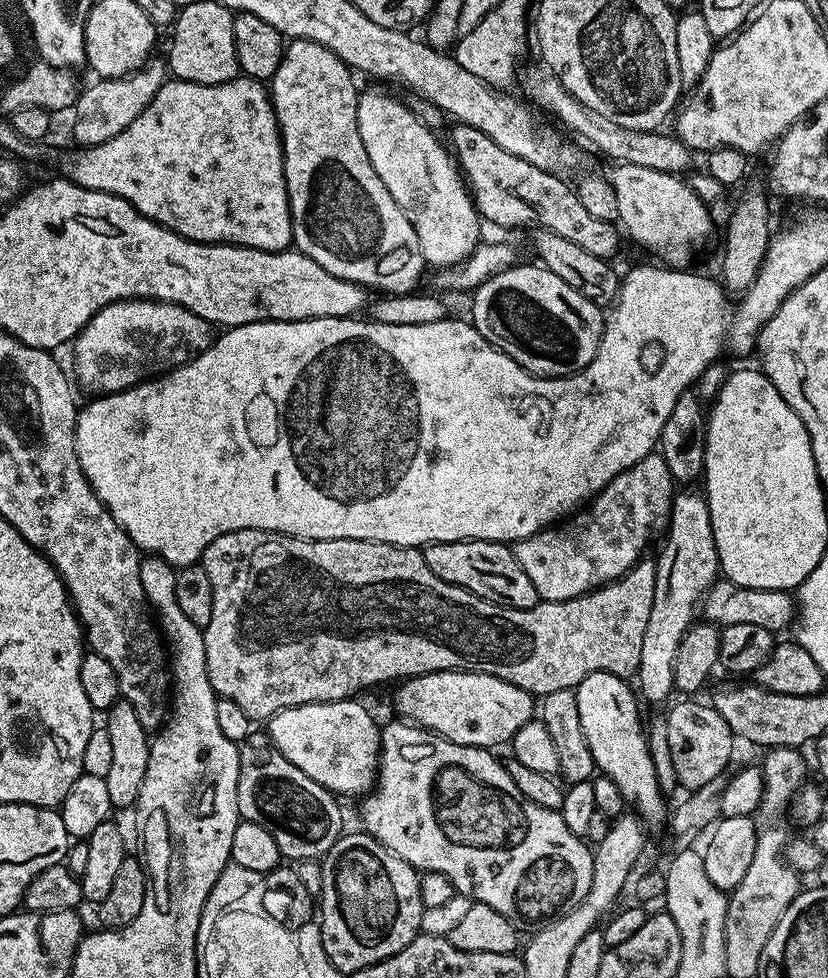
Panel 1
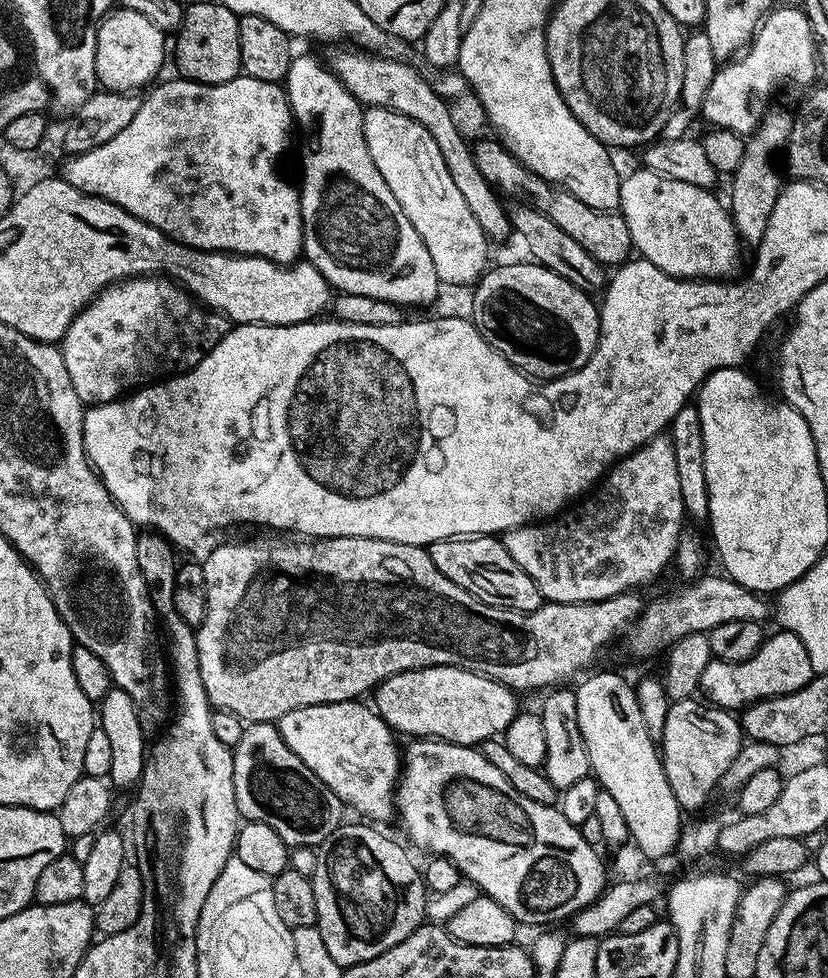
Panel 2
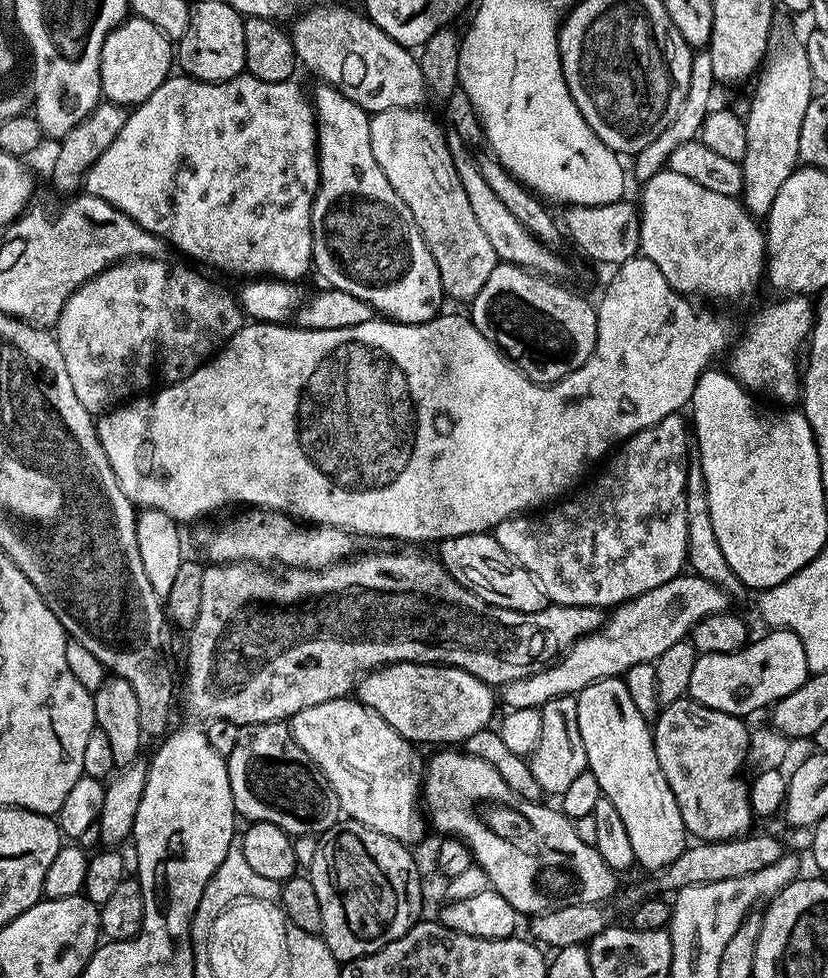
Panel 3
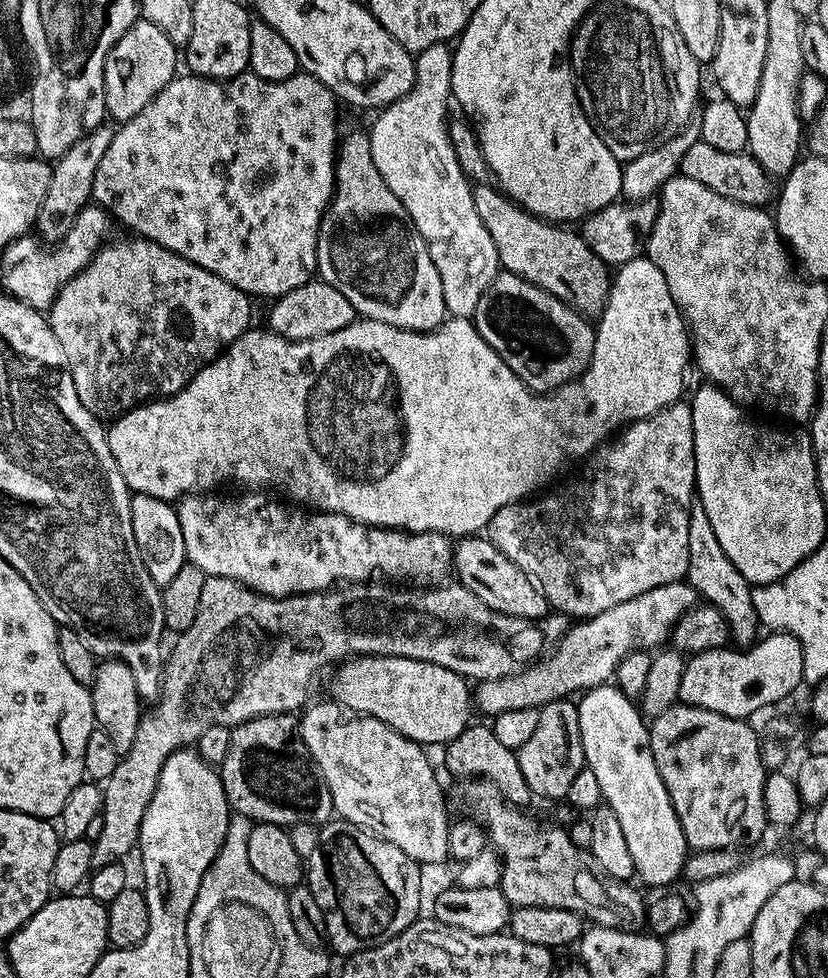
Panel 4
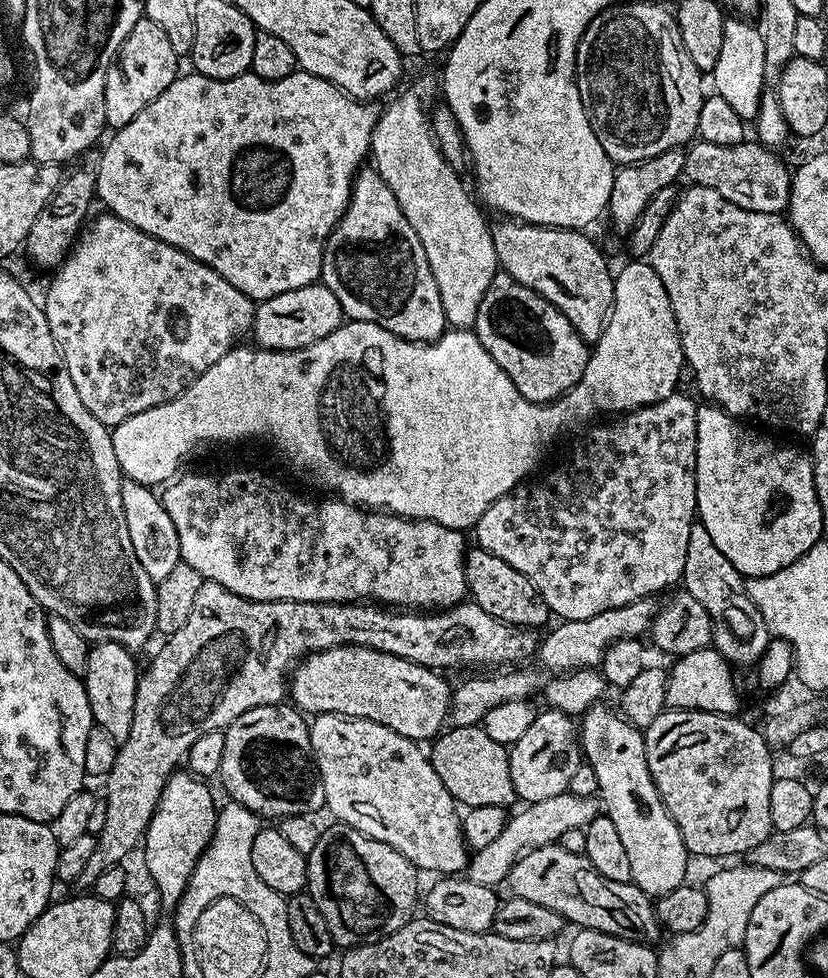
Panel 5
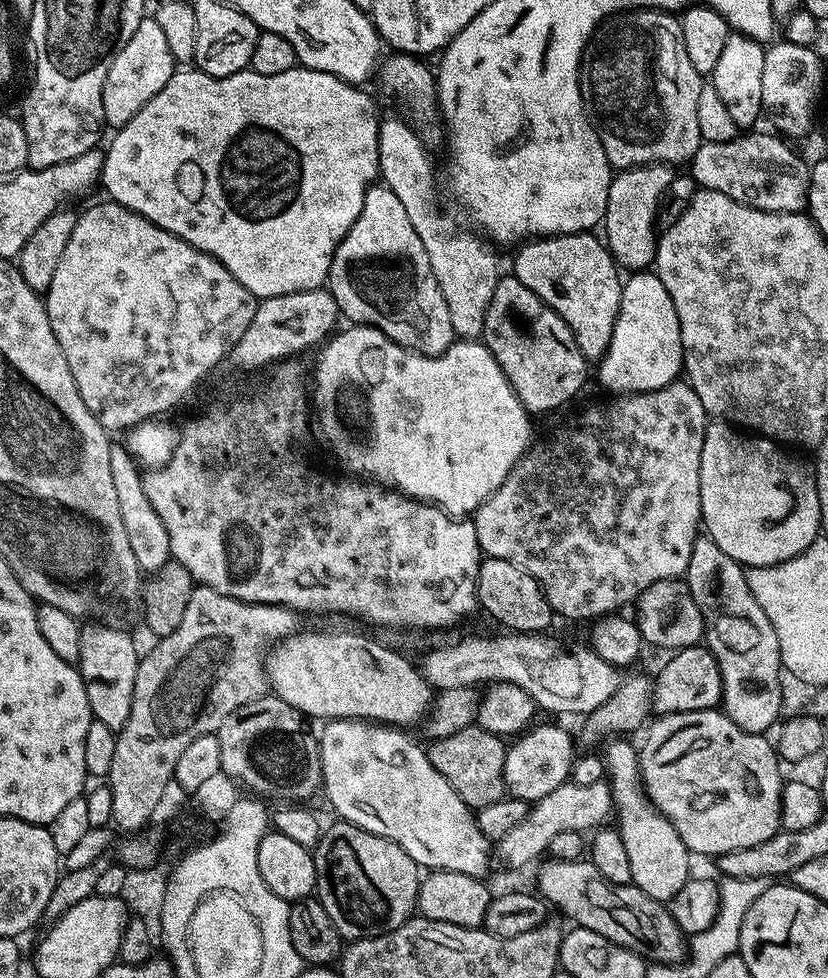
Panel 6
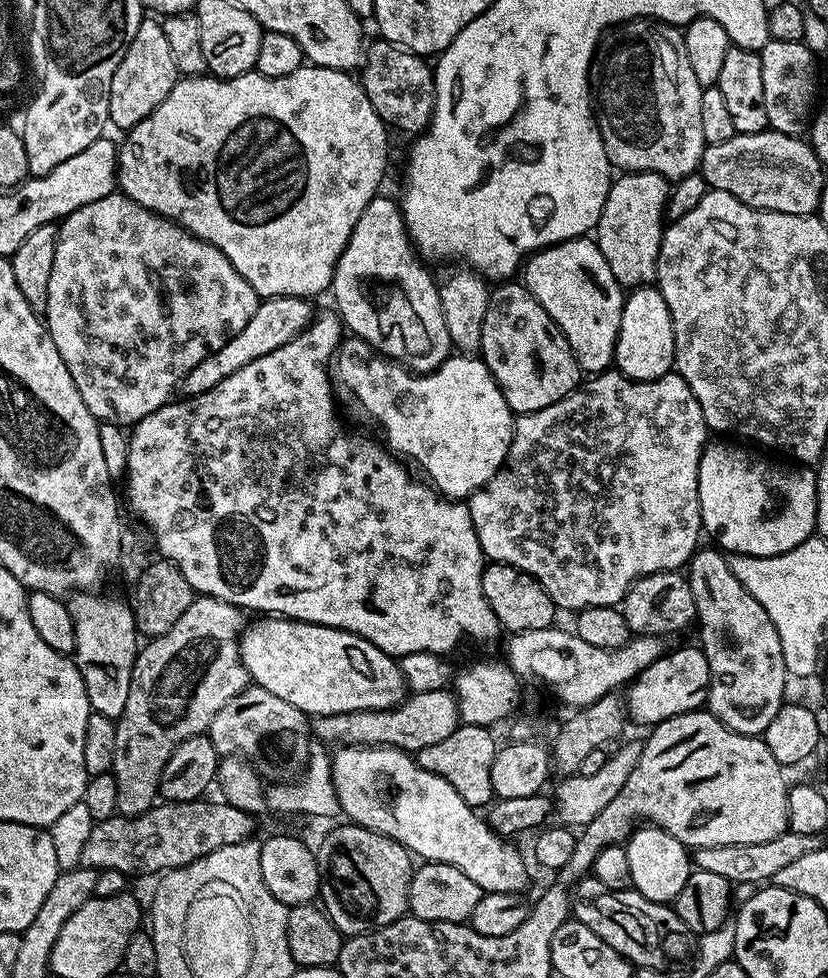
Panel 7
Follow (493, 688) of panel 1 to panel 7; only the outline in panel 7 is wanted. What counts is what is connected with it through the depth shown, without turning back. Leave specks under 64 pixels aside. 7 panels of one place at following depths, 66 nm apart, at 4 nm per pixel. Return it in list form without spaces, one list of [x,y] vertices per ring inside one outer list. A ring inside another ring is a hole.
[[[260,618],[257,624],[249,623],[240,637],[240,660],[246,666],[251,683],[270,690],[290,706],[298,706],[310,718],[346,714],[362,710],[386,710],[394,708],[406,696],[404,675],[393,657],[386,655],[378,646],[366,642],[353,632],[331,628],[321,624],[307,624],[287,618]]]

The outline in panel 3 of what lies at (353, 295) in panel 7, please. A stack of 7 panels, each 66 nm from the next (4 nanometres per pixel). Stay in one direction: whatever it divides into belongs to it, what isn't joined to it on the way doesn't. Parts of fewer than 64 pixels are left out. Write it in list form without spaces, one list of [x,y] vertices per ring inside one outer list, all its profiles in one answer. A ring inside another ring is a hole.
[[[323,82],[317,83],[317,85],[316,96],[314,92],[314,107],[316,109],[316,154],[320,158],[320,184],[316,187],[316,197],[312,203],[312,263],[315,271],[317,273],[320,271],[325,285],[338,290],[346,290],[346,294],[354,294],[354,298],[362,298],[362,302],[366,302],[372,307],[373,313],[395,320],[397,324],[425,324],[427,320],[436,319],[441,315],[443,308],[440,307],[443,306],[444,300],[446,301],[442,278],[438,274],[434,254],[430,254],[430,250],[414,222],[414,214],[410,214],[406,202],[402,202],[402,198],[398,198],[394,186],[390,186],[390,182],[386,182],[386,174],[382,174],[382,166],[378,166],[378,158],[374,158],[374,146],[370,146],[372,116],[362,106],[350,102],[350,98],[343,96],[338,89]]]

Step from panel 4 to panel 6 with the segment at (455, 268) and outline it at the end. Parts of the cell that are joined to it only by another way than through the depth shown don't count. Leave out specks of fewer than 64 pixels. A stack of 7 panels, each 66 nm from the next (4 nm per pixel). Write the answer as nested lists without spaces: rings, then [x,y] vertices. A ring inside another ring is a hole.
[[[385,119],[381,123],[378,156],[383,183],[398,194],[398,202],[406,206],[410,226],[414,226],[418,238],[422,238],[422,246],[426,246],[434,278],[438,278],[442,298],[446,298],[446,310],[450,310],[450,326],[454,326],[460,340],[476,342],[484,335],[486,310],[498,279],[496,256],[475,231],[460,232],[459,226],[440,209],[436,172],[428,155],[429,149],[407,120]]]

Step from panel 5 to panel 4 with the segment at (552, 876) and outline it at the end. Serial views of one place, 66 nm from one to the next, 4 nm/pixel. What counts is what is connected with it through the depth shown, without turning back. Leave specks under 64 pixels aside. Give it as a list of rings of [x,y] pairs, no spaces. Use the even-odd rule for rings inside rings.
[[[472,782],[468,788],[468,796],[472,799],[472,812],[471,815],[479,821],[481,827],[487,833],[487,839],[490,841],[491,847],[495,849],[500,857],[500,883],[498,885],[501,892],[504,893],[505,898],[508,900],[509,905],[521,908],[522,906],[546,906],[547,908],[561,908],[562,910],[570,910],[576,912],[585,921],[591,922],[593,925],[602,928],[617,928],[623,932],[638,932],[644,928],[644,909],[646,907],[645,897],[640,897],[640,892],[636,888],[631,888],[633,885],[628,882],[621,882],[618,880],[609,880],[603,875],[597,874],[590,867],[592,864],[592,854],[587,848],[579,848],[574,846],[574,842],[570,842],[567,831],[563,827],[551,828],[548,824],[539,824],[536,820],[531,820],[528,816],[523,816],[519,807],[507,803],[503,796],[499,795],[495,788],[487,782]]]

